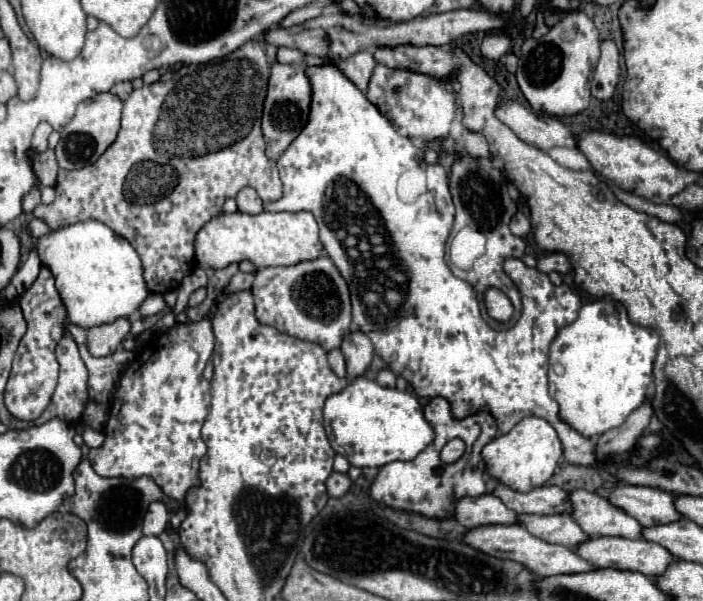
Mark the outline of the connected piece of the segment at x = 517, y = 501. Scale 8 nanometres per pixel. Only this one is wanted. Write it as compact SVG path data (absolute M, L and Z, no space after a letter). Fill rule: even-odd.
M499 484L493 494L517 514L571 514L569 492L559 486L541 486L523 494Z

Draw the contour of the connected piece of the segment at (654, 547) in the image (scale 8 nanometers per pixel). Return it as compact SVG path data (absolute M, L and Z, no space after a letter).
M599 536L591 538L575 548L575 552L585 558L587 562L595 564L597 568L615 568L615 570L633 570L641 572L645 576L661 576L667 566L673 562L673 554L663 548L661 544L649 542L649 540L627 540L627 538L613 538L613 536Z

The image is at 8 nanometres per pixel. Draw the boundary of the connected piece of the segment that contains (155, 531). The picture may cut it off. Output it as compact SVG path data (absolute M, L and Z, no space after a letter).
M153 502L147 510L145 522L143 522L143 534L145 536L159 536L169 528L169 510L163 502Z

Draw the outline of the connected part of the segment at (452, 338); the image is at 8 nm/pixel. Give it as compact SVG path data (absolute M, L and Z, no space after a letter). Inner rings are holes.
M327 64L327 66L311 66L311 68L305 68L307 70L307 76L311 80L311 86L313 86L313 100L311 100L311 114L309 114L309 122L307 126L301 130L301 134L293 140L293 144L283 152L283 156L277 160L277 168L279 168L279 174L281 174L281 182L283 182L283 198L277 200L277 202L267 202L265 204L265 210L267 212L301 212L301 210L309 210L315 214L315 220L319 224L319 230L321 230L321 242L325 246L325 252L329 254L329 258L335 262L335 266L339 268L339 272L343 274L343 278L349 282L349 290L351 290L351 302L353 302L353 322L359 326L359 330L363 334L367 334L375 346L375 352L387 362L387 366L395 372L395 376L401 376L409 382L409 386L415 390L417 396L421 398L445 398L449 404L451 404L451 414L461 420L469 414L475 414L475 412L491 412L491 416L495 416L495 422L497 422L497 428L501 434L509 432L519 420L527 418L527 416L539 416L543 420L547 420L559 434L563 446L565 446L565 458L569 464L579 464L579 466L595 466L595 444L593 440L589 438L583 438L579 432L575 432L573 428L569 428L567 424L563 424L559 420L559 406L557 402L549 396L548 391L548 354L549 346L551 346L551 340L555 338L555 334L571 324L571 320L575 320L575 316L579 314L579 310L582 306L579 295L567 284L561 284L561 286L555 286L551 284L551 280L547 278L547 274L539 272L537 268L529 268L523 264L523 260L519 258L511 258L507 260L507 274L509 278L517 284L519 292L521 292L522 312L520 319L517 320L517 324L507 330L507 332L495 332L489 328L489 324L485 324L485 320L481 318L481 312L479 312L479 304L477 304L477 298L475 298L475 292L471 288L471 284L455 278L451 274L451 270L447 268L445 264L445 248L447 240L451 235L451 226L453 226L455 218L455 206L452 201L449 189L449 177L446 170L438 163L427 164L423 160L423 152L421 150L415 150L413 142L401 134L397 134L397 130L389 124L389 120L377 110L377 106L373 106L367 98L365 98L365 92L361 92L347 76L343 76L343 72L339 72L333 64Z

